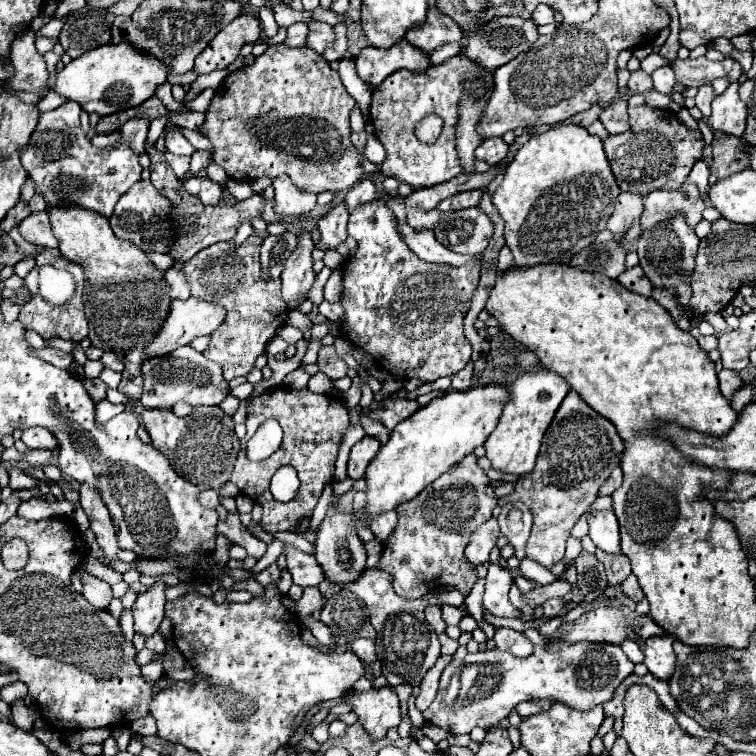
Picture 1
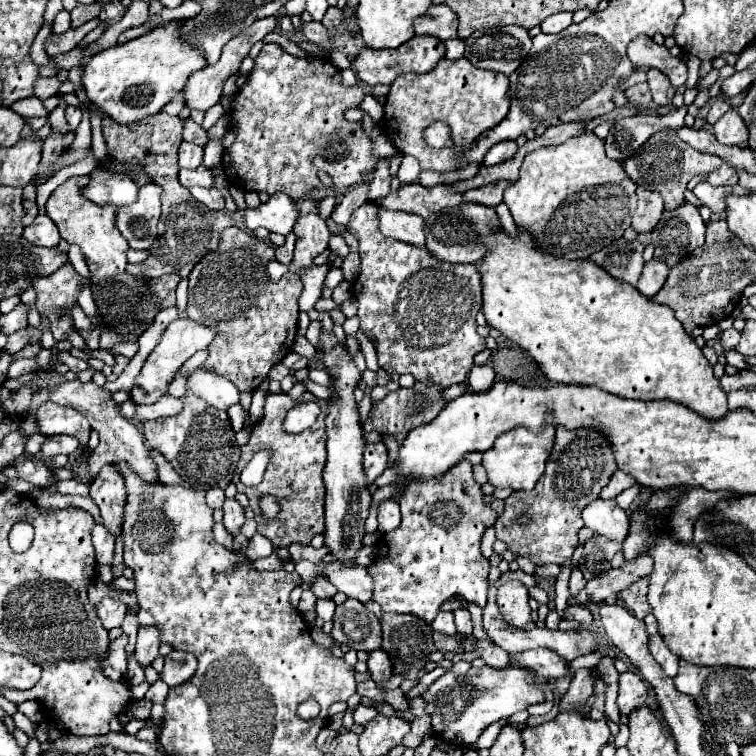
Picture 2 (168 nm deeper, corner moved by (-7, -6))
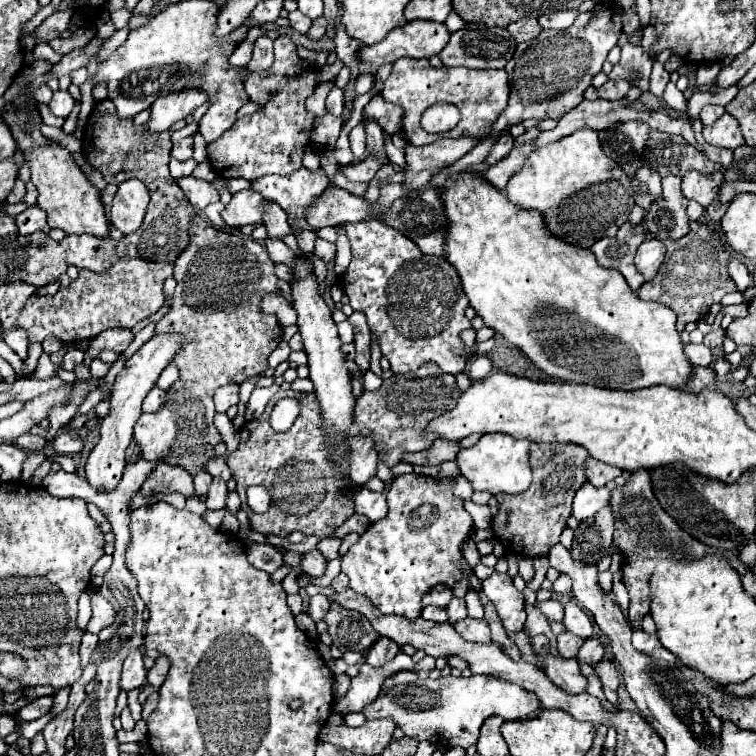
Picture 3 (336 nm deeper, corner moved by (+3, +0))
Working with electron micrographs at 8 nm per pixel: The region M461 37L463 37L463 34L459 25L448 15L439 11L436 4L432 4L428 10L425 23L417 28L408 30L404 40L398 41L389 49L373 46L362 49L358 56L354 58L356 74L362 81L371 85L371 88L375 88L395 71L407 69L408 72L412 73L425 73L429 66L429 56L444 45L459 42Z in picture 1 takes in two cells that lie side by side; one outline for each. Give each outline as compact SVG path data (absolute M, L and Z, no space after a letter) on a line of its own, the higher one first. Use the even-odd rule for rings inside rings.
M436 4L430 5L425 23L408 30L405 35L408 43L425 56L430 56L444 45L459 42L461 37L463 34L459 25L439 11Z
M404 38L389 49L365 47L354 58L354 63L358 77L375 88L395 71L407 69L412 73L425 73L429 56L413 48Z

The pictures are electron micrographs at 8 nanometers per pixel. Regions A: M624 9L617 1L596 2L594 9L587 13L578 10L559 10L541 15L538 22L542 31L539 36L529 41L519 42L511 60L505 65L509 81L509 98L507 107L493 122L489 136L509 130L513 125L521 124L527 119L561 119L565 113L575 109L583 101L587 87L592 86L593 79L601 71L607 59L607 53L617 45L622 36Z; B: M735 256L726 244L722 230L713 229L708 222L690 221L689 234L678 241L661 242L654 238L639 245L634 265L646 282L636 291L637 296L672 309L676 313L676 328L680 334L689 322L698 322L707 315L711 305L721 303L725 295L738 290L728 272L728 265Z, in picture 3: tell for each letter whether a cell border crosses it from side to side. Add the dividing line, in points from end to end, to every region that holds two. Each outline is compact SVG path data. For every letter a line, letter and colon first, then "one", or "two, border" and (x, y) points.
A: two, border (579, 13), (567, 28), (562, 30), (542, 29)
B: two, border (663, 242), (665, 253), (662, 262), (654, 276), (646, 281)

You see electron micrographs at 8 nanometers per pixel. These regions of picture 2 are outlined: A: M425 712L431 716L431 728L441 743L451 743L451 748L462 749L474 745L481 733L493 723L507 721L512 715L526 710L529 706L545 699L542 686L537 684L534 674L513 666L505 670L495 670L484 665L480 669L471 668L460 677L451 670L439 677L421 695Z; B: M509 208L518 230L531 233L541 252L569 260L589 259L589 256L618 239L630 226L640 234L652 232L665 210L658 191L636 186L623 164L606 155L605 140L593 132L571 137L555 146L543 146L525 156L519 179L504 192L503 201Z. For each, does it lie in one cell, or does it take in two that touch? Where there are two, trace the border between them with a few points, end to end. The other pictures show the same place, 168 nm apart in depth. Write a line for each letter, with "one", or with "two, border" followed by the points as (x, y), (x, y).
A: one
B: two, border (636, 186), (637, 204), (631, 217), (632, 225)

